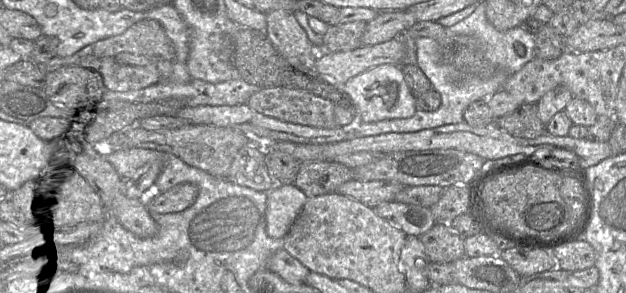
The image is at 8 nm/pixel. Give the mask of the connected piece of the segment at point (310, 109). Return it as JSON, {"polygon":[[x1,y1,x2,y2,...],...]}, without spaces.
{"polygon":[[289,87,264,88,246,103,254,111,284,122,310,127,338,127,335,104,305,89]]}

